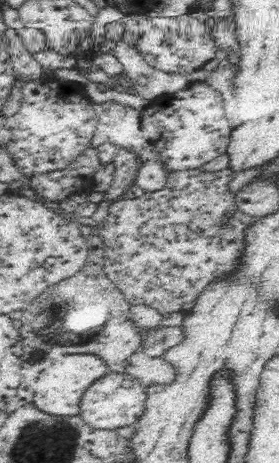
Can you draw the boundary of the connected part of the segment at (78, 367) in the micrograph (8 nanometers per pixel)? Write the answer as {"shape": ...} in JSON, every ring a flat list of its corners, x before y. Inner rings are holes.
{"shape":[[72,354,54,357,44,367,46,382,33,387,28,392,29,405,35,410,58,417,79,415,80,403,84,392,104,374,108,373,107,365,98,355]]}

